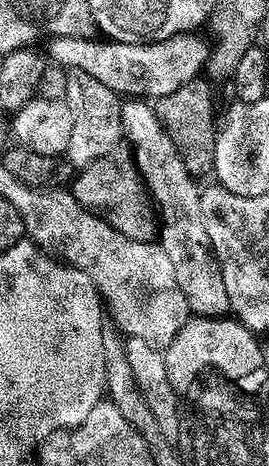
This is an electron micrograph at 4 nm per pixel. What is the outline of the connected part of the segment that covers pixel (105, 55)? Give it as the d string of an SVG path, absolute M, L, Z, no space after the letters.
M195 31L179 32L176 36L149 44L127 44L107 38L92 40L88 36L53 36L47 41L46 56L53 65L98 78L102 86L121 97L147 98L155 102L178 90L178 86L186 86L186 82L197 79L205 69L210 44L196 35L200 34Z

